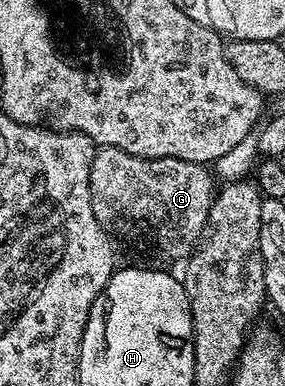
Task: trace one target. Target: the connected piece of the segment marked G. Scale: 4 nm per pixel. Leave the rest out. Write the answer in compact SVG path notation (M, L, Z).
M101 147L91 161L91 209L95 209L99 225L110 236L154 243L163 254L184 260L204 236L215 198L213 181L214 176L204 163L175 157L144 159L123 153L123 149Z

